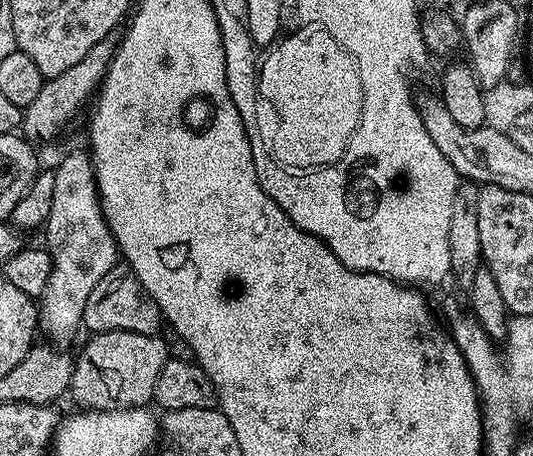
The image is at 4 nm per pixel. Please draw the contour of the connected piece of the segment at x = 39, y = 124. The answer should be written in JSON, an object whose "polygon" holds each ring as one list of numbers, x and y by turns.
{"polygon":[[120,29,107,32,107,36,103,36,103,40,99,40,99,44,93,45,87,51,87,56,83,56,83,60,79,60,79,64,67,68,67,72,59,72,59,76,45,80,43,88,39,88,39,96,35,96,35,100,31,100,31,104,24,107,21,116,19,130,30,143,51,141,72,120,77,109,89,97,89,101,94,97,95,91,105,81,105,74,109,70,117,46,121,42,121,35]]}

